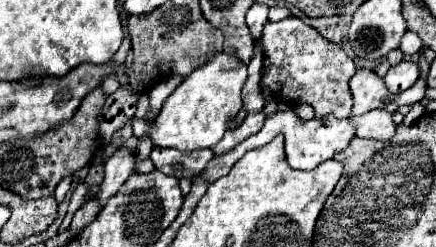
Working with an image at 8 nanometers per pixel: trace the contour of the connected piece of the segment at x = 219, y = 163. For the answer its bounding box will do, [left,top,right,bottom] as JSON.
[201,108,355,182]

